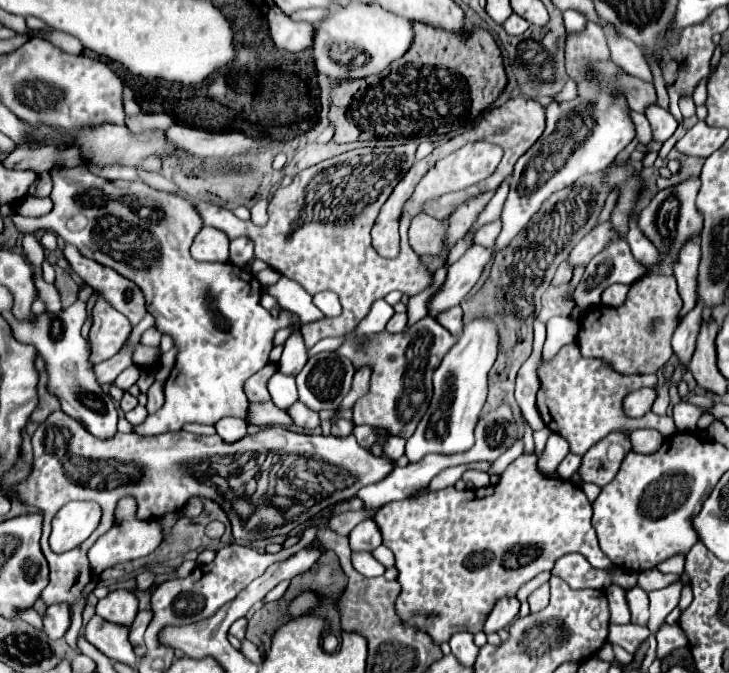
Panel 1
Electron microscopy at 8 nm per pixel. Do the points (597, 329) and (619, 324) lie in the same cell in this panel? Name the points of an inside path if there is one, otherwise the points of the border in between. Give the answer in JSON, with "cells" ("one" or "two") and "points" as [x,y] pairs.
{"cells":"one","points":[[604,335]]}

